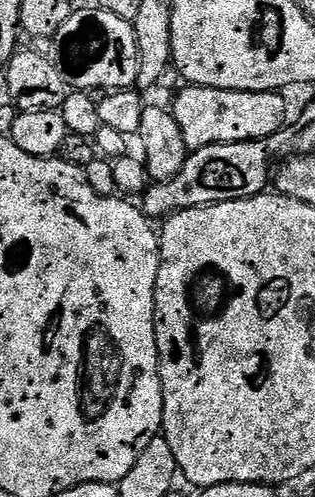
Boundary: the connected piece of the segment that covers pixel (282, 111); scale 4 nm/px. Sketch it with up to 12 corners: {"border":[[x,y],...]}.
{"border":[[187,84],[172,112],[190,151],[282,132],[281,92]]}

